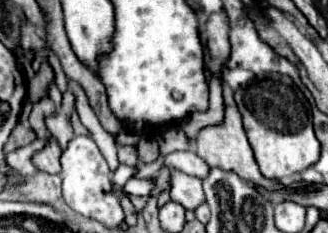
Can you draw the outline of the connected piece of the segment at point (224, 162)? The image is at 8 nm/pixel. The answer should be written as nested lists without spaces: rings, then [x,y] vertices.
[[[221,79],[221,87],[223,87],[223,111],[225,111],[225,117],[221,123],[217,125],[209,125],[209,127],[203,127],[195,141],[193,141],[193,147],[195,147],[195,153],[209,165],[209,167],[219,167],[219,169],[225,169],[225,171],[233,171],[237,173],[241,179],[253,183],[253,185],[259,185],[259,187],[265,187],[265,189],[281,189],[283,183],[279,181],[273,181],[273,179],[265,179],[261,173],[259,173],[259,167],[255,163],[255,157],[253,157],[253,151],[251,151],[251,145],[247,141],[247,135],[243,131],[243,125],[241,125],[241,115],[237,111],[237,105],[233,101],[233,89],[229,85],[225,85],[225,81]]]

